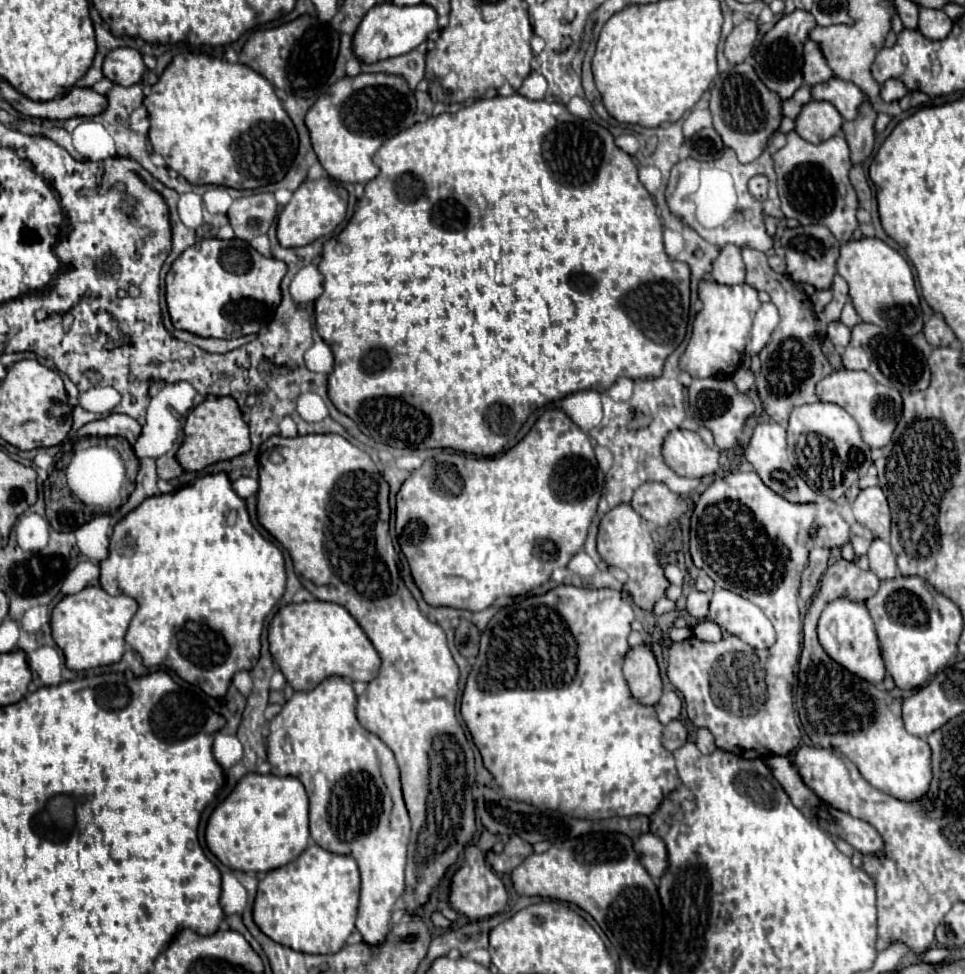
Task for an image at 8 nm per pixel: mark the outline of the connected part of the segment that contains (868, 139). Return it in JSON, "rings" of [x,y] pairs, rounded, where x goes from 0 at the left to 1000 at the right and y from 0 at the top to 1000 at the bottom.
{"rings":[[[896,103],[890,109],[890,117],[882,125],[874,125],[874,138],[882,152],[882,166],[890,168],[894,166],[903,156],[907,148],[907,121],[909,115],[905,113],[905,107]]]}

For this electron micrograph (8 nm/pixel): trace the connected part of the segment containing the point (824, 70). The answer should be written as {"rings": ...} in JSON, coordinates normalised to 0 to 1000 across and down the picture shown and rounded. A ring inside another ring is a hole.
{"rings":[[[842,41],[834,43],[834,66],[832,66],[832,80],[838,88],[855,84],[863,78],[863,72],[857,68],[857,62],[851,53],[851,47]]]}

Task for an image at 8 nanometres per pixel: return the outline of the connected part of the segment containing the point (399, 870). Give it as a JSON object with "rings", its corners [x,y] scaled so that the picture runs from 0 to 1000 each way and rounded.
{"rings":[[[343,694],[339,698],[335,698],[326,708],[322,710],[306,710],[302,719],[297,719],[293,723],[293,729],[287,733],[287,739],[283,737],[279,743],[279,756],[277,756],[277,780],[281,784],[281,795],[285,797],[306,797],[314,803],[318,817],[320,817],[320,852],[322,852],[322,860],[335,871],[341,873],[345,877],[353,877],[353,879],[364,879],[368,881],[372,893],[374,893],[374,903],[376,903],[376,912],[374,912],[374,926],[372,926],[372,940],[370,940],[370,955],[376,961],[376,967],[382,971],[395,971],[401,965],[403,959],[403,947],[405,947],[405,938],[407,938],[407,930],[409,926],[416,922],[418,914],[420,914],[420,887],[422,887],[422,869],[424,869],[424,858],[426,858],[426,844],[422,834],[411,834],[413,838],[407,840],[407,819],[397,803],[395,797],[395,789],[393,789],[393,778],[391,778],[391,766],[389,754],[380,754],[380,749],[372,743],[370,735],[368,735],[368,723],[370,723],[370,715],[366,710],[366,704],[362,698],[353,696],[353,694]]]}

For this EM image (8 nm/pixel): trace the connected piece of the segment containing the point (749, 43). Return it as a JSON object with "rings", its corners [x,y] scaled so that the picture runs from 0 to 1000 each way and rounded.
{"rings":[[[770,21],[766,27],[760,29],[760,33],[751,41],[751,57],[755,66],[762,68],[778,55],[782,37],[784,37],[784,25],[780,21]]]}

